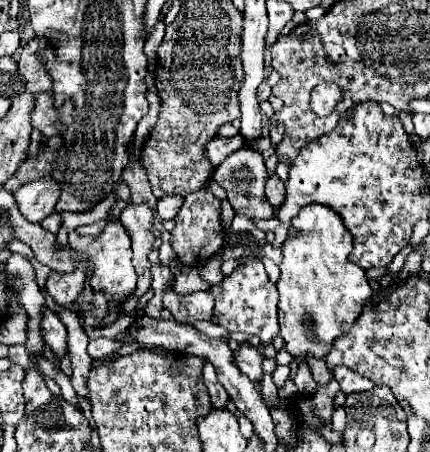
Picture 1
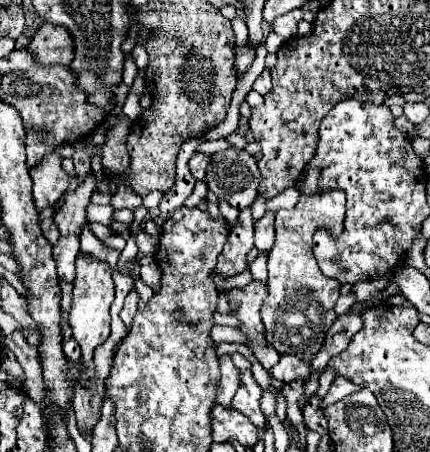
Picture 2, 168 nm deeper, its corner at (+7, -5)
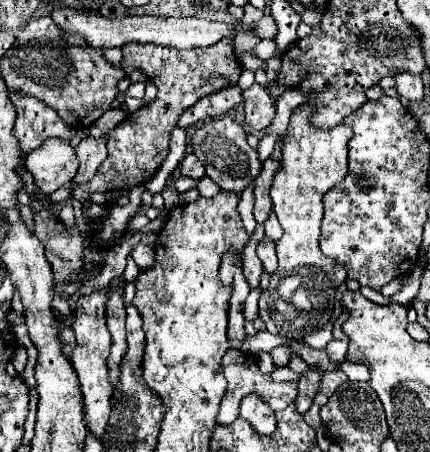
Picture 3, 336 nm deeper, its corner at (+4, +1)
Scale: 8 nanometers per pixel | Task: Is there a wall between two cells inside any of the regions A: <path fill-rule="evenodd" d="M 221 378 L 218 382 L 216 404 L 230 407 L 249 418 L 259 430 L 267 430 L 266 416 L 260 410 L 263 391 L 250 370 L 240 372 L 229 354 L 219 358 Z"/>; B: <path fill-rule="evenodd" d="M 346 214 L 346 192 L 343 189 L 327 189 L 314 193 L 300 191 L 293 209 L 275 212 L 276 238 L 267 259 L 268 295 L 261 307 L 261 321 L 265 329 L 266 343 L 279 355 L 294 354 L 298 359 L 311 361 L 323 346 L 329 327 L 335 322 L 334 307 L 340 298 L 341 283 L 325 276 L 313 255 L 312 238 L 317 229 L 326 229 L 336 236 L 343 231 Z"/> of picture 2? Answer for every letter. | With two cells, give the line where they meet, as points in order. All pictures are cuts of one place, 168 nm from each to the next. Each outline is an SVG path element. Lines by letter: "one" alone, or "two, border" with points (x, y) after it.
A: two, border (241, 372), (239, 374), (240, 383), (232, 395), (230, 407)
B: one

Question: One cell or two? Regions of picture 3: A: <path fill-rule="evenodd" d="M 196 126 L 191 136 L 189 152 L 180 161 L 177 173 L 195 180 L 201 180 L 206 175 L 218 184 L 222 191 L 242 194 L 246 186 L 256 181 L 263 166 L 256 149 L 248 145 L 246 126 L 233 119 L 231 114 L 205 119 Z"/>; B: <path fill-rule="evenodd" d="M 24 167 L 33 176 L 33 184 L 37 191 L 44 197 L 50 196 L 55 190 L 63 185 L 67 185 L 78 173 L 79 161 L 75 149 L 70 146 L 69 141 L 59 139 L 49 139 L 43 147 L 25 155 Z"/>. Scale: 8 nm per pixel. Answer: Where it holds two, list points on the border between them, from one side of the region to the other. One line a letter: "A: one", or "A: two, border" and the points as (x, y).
A: two, border (189, 151), (203, 165), (206, 174)
B: one

